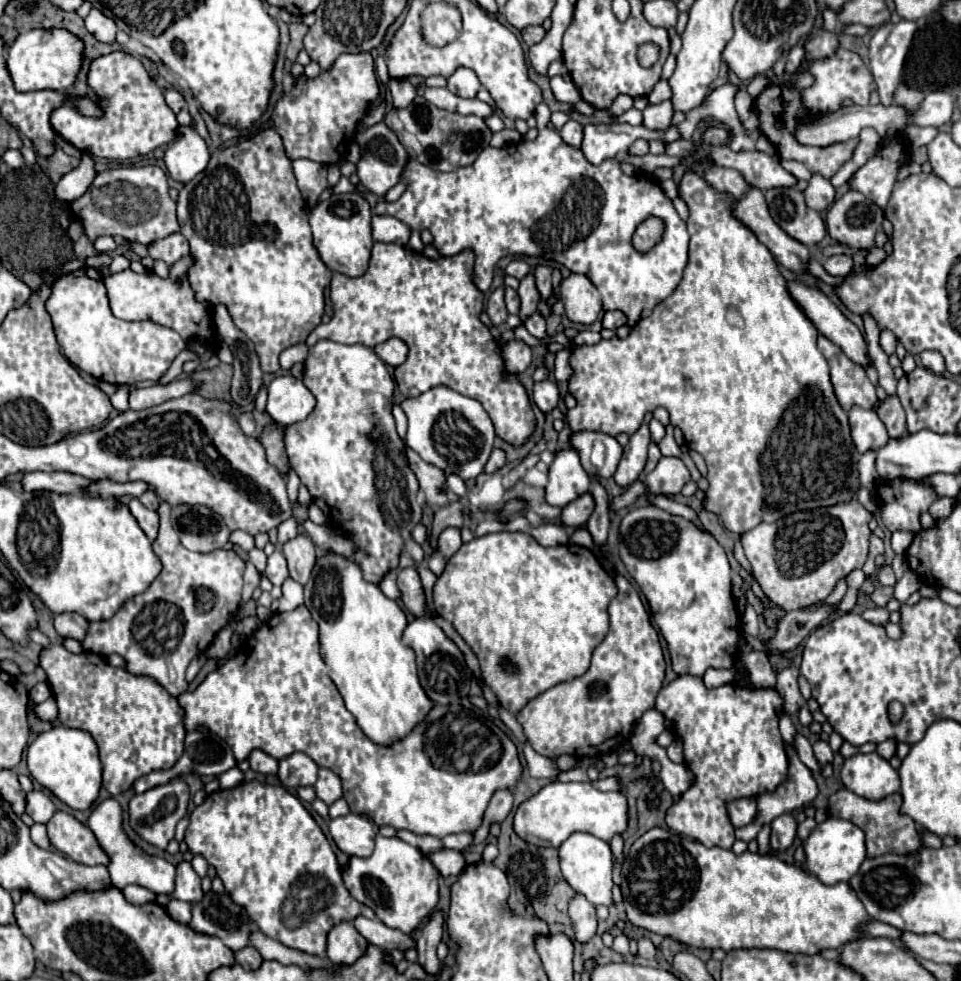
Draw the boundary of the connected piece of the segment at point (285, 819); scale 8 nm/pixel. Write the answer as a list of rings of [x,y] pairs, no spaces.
[[[252,779],[242,781],[232,789],[210,793],[204,803],[190,813],[186,843],[194,855],[202,855],[208,865],[216,869],[216,875],[222,879],[228,895],[250,915],[250,919],[254,919],[260,931],[290,949],[324,957],[330,927],[340,921],[352,921],[354,917],[370,911],[348,895],[342,885],[340,865],[326,835],[306,811],[302,801],[282,785],[268,785]]]

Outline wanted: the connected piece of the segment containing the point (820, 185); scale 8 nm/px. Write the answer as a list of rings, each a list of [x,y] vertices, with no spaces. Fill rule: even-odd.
[[[812,175],[806,191],[806,205],[814,211],[824,211],[826,207],[830,207],[834,203],[834,187],[828,179],[824,179],[822,175]]]

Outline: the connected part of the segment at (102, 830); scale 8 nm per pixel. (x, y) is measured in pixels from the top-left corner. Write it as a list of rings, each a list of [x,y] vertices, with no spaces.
[[[106,799],[102,801],[90,815],[88,819],[88,827],[92,829],[92,833],[96,835],[98,843],[102,845],[102,849],[108,853],[110,857],[110,865],[108,865],[108,873],[112,879],[112,885],[118,889],[124,889],[130,883],[138,883],[158,895],[172,895],[174,891],[174,875],[176,875],[176,867],[162,859],[162,857],[152,857],[148,853],[144,853],[140,847],[136,847],[122,831],[122,811],[116,799]]]

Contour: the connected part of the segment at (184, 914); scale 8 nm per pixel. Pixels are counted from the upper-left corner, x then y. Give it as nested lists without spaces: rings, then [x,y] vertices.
[[[172,899],[168,903],[168,909],[170,909],[170,917],[180,921],[180,923],[190,923],[190,915],[192,915],[192,903],[182,903],[178,899]]]

